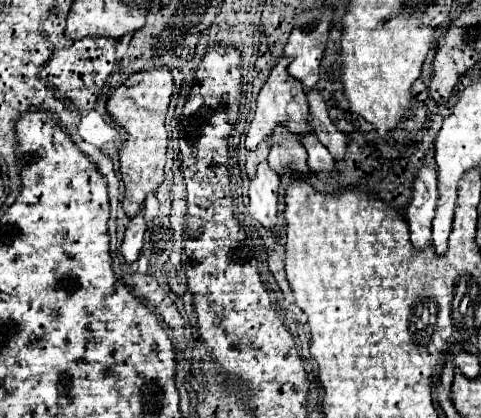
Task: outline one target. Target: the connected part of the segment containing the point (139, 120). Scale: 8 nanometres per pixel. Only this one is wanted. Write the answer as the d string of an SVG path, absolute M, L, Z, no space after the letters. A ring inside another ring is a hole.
M162 65L162 67L150 67L144 71L132 73L126 79L126 83L116 87L108 99L108 105L106 105L108 113L128 133L126 143L120 147L120 175L126 185L126 199L122 205L128 215L136 215L142 209L146 195L150 191L156 191L158 185L164 181L164 161L166 161L166 143L168 143L164 119L166 119L172 89L174 89L174 81L172 81L170 67Z

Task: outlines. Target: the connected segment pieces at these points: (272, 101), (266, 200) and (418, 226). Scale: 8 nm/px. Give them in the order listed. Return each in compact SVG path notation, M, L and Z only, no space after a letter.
M286 57L280 59L280 63L272 69L268 81L264 83L264 87L258 93L256 113L254 113L254 119L250 123L250 131L246 135L246 149L248 151L256 151L258 143L268 139L272 135L272 131L276 129L276 125L288 127L292 133L298 133L298 137L304 137L304 135L312 133L312 127L310 127L310 121L308 121L310 109L308 109L308 99L306 99L304 87L300 85L300 81L296 81L294 77L290 77L286 73L286 65L288 63L290 61Z
M260 165L250 183L248 211L266 229L272 229L278 223L278 187L280 177L266 165Z
M424 163L418 169L414 181L414 197L408 205L408 225L412 233L412 245L418 251L424 251L432 239L432 217L438 205L438 183L436 171L430 163Z

